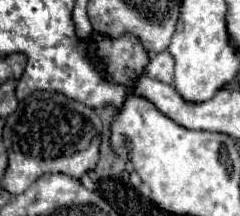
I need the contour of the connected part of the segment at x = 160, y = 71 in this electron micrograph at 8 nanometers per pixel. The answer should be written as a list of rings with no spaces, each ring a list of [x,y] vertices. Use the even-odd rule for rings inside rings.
[[[167,51],[153,55],[145,67],[145,75],[161,83],[173,83],[173,57]]]

